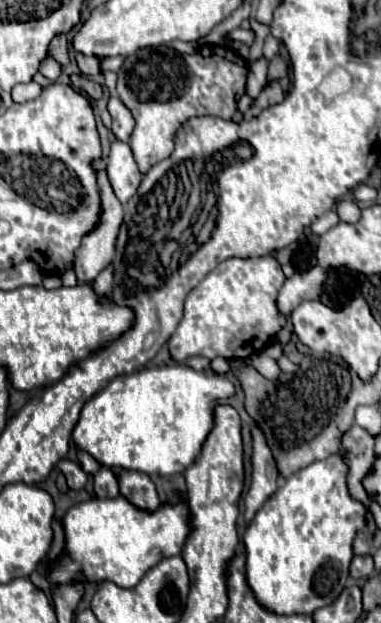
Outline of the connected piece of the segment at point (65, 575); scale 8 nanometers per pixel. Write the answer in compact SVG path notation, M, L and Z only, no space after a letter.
M124 497L90 499L78 503L62 517L64 551L56 561L44 563L44 575L52 585L66 583L102 583L114 581L118 587L134 587L142 575L160 559L180 555L188 525L186 503L162 505L156 513L144 513L128 503Z

